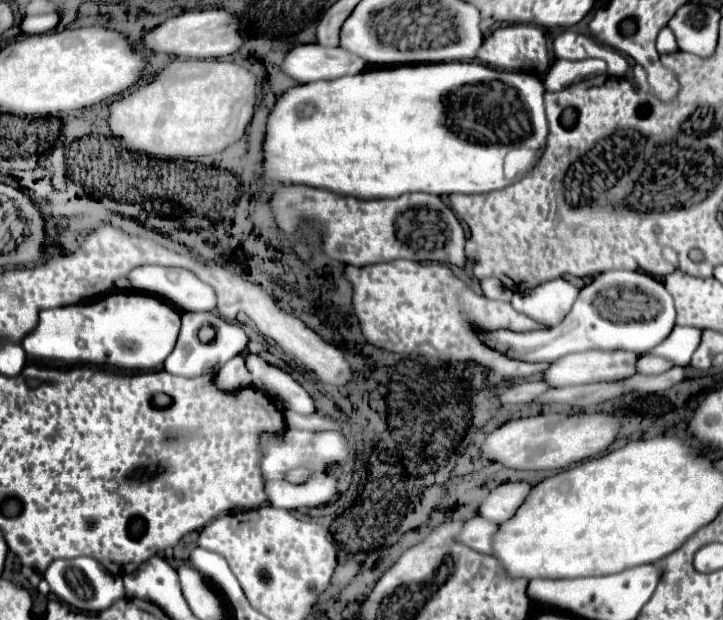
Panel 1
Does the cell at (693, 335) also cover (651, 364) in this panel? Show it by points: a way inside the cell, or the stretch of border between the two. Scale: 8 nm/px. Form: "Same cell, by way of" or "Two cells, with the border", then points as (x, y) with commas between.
Two cells, with the border (642, 354), (643, 356), (658, 356), (664, 358), (665, 360), (670, 360), (672, 361), (674, 366)

